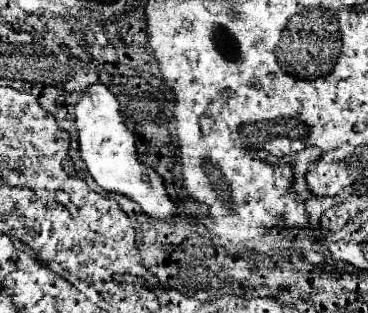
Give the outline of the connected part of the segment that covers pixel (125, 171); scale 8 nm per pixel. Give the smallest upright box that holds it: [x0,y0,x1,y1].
[75,84,175,222]

